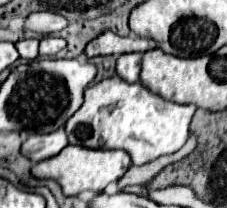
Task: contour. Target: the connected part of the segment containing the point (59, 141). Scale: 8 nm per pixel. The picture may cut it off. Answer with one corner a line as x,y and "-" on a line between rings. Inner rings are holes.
64,129
52,131
52,133
36,133
32,137
28,137
22,145
22,155
26,155
28,159
32,159
34,163
50,159
54,155
58,155
64,147
68,145
68,137

